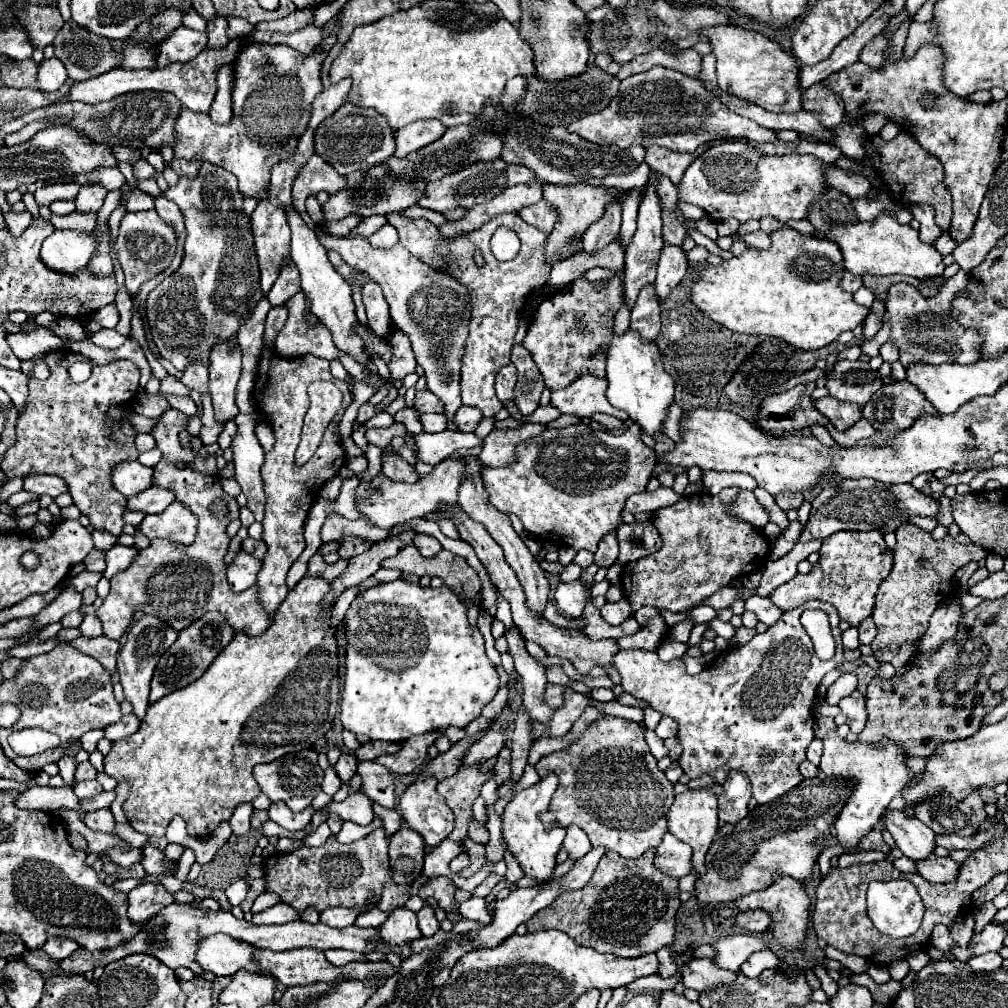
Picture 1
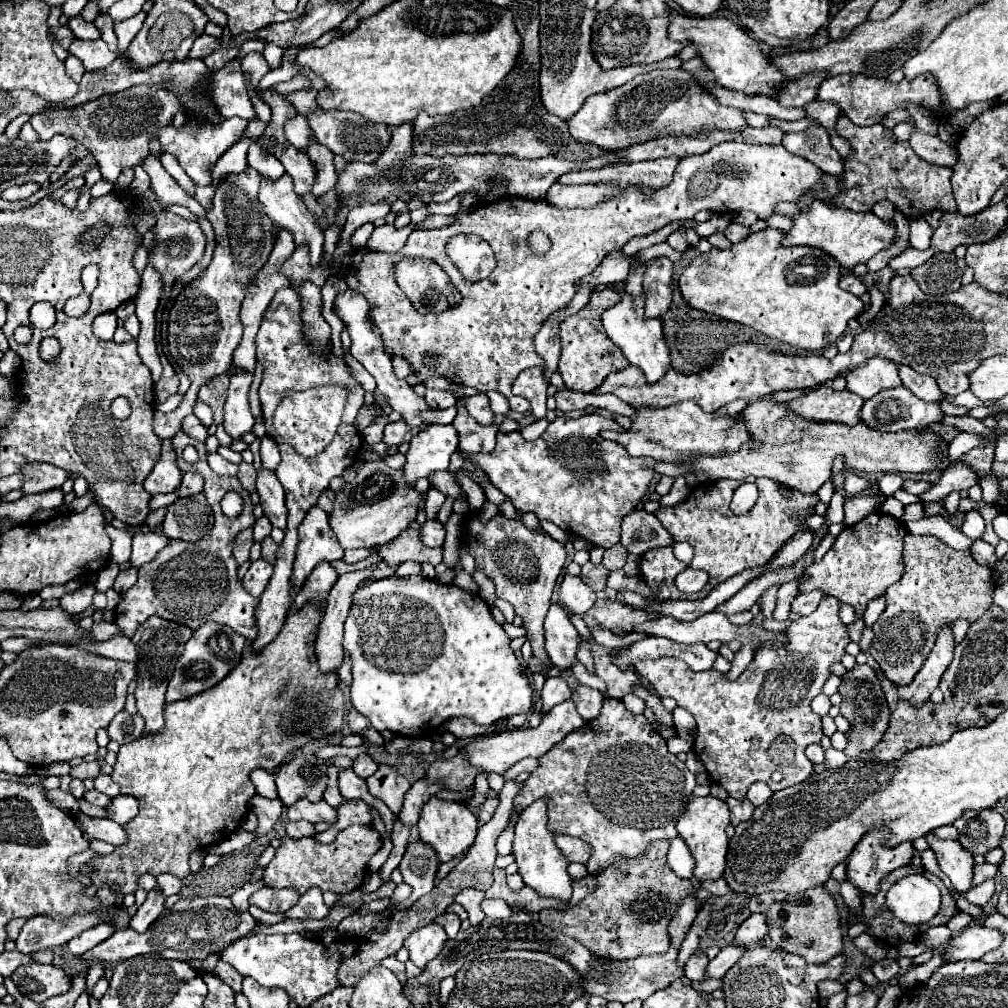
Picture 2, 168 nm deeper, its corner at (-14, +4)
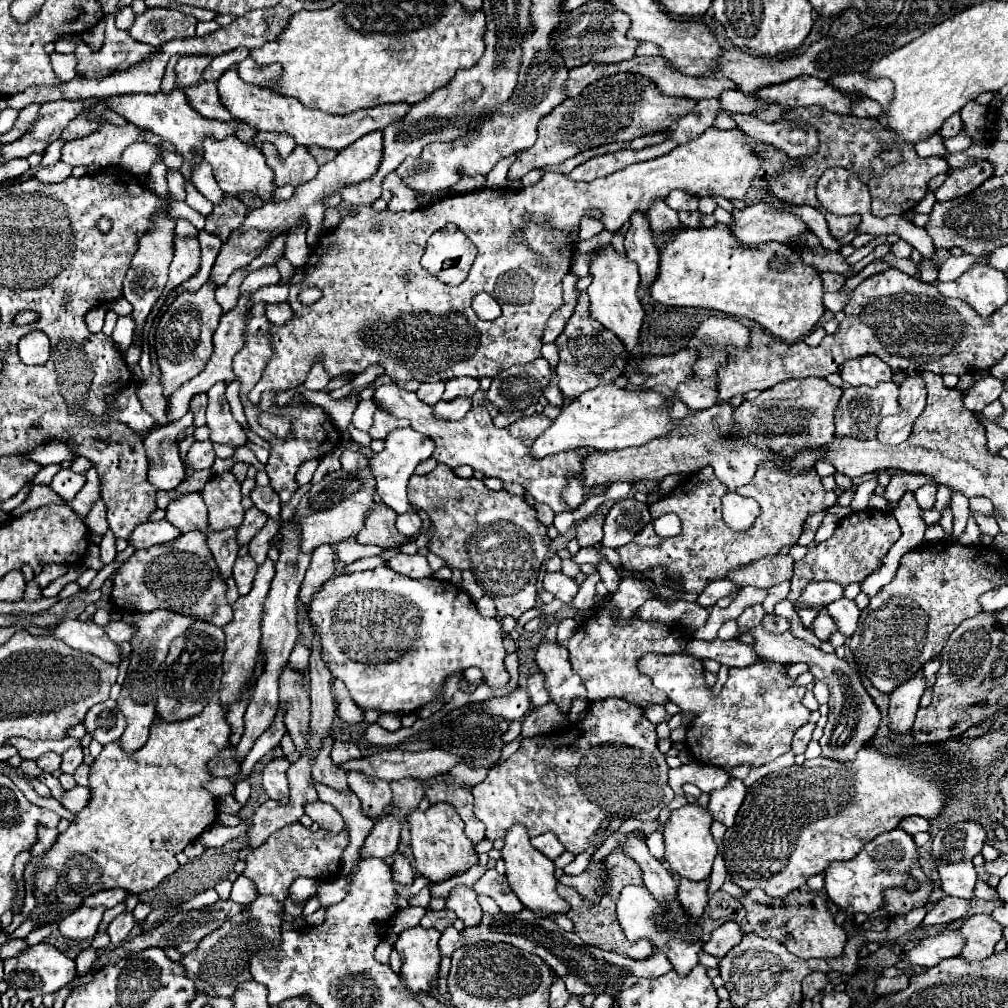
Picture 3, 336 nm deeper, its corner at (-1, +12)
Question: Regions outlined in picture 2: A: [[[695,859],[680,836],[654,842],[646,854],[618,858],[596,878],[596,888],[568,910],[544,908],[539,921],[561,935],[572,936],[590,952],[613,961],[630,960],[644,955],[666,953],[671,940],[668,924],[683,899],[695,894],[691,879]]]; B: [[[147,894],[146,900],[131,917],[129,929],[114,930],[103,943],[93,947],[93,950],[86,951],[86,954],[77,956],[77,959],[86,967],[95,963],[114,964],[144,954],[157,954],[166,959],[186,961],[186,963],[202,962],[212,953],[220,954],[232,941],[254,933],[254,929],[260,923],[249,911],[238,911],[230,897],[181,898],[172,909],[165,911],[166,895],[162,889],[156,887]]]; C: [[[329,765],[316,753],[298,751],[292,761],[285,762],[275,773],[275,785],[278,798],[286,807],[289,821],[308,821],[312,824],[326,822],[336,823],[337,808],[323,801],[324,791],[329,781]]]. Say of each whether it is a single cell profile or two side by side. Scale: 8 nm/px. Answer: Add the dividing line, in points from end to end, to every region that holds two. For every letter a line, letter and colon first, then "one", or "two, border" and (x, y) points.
A: two, border (669, 840), (669, 846), (666, 851), (667, 865), (679, 877), (690, 880)
B: two, border (164, 909), (143, 932), (130, 928)
C: two, border (322, 800), (311, 801), (306, 798), (299, 798), (287, 808)

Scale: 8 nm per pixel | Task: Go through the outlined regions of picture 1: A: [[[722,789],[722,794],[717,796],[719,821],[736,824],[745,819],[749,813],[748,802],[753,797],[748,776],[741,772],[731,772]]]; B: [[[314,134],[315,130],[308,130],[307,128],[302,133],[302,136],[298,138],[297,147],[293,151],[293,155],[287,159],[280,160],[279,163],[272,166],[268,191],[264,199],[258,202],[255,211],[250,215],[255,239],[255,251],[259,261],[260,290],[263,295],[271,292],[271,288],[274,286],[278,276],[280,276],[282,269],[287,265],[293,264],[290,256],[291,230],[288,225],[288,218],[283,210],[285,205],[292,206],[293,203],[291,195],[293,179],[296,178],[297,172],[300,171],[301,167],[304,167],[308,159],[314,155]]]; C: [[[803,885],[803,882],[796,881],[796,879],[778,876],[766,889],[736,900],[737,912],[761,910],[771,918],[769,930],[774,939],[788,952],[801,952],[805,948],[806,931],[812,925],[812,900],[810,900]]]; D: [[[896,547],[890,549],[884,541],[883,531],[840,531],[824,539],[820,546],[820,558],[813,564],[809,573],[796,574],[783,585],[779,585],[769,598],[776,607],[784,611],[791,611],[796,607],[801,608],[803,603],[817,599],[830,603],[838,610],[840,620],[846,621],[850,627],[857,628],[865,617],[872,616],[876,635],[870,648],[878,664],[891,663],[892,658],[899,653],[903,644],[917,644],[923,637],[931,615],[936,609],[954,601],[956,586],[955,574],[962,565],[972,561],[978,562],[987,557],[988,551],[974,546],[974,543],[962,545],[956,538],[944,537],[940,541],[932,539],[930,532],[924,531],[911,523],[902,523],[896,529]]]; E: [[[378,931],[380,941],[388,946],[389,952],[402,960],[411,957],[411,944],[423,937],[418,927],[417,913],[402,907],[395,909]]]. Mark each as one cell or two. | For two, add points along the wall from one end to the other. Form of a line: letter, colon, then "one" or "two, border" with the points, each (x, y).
A: one
B: one
C: one
D: two, border (892, 549), (891, 568), (877, 587), (874, 595), (872, 615)
E: one

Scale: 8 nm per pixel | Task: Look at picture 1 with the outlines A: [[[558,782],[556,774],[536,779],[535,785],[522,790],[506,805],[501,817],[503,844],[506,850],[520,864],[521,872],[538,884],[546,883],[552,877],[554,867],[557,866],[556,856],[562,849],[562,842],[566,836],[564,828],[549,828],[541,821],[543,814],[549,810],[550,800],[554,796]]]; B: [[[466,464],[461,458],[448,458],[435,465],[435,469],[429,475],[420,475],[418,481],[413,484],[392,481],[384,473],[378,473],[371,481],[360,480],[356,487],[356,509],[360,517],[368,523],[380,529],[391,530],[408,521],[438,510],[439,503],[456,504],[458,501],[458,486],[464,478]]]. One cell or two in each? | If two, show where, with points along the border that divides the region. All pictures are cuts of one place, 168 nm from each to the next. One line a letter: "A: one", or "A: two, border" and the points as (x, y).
A: one
B: one

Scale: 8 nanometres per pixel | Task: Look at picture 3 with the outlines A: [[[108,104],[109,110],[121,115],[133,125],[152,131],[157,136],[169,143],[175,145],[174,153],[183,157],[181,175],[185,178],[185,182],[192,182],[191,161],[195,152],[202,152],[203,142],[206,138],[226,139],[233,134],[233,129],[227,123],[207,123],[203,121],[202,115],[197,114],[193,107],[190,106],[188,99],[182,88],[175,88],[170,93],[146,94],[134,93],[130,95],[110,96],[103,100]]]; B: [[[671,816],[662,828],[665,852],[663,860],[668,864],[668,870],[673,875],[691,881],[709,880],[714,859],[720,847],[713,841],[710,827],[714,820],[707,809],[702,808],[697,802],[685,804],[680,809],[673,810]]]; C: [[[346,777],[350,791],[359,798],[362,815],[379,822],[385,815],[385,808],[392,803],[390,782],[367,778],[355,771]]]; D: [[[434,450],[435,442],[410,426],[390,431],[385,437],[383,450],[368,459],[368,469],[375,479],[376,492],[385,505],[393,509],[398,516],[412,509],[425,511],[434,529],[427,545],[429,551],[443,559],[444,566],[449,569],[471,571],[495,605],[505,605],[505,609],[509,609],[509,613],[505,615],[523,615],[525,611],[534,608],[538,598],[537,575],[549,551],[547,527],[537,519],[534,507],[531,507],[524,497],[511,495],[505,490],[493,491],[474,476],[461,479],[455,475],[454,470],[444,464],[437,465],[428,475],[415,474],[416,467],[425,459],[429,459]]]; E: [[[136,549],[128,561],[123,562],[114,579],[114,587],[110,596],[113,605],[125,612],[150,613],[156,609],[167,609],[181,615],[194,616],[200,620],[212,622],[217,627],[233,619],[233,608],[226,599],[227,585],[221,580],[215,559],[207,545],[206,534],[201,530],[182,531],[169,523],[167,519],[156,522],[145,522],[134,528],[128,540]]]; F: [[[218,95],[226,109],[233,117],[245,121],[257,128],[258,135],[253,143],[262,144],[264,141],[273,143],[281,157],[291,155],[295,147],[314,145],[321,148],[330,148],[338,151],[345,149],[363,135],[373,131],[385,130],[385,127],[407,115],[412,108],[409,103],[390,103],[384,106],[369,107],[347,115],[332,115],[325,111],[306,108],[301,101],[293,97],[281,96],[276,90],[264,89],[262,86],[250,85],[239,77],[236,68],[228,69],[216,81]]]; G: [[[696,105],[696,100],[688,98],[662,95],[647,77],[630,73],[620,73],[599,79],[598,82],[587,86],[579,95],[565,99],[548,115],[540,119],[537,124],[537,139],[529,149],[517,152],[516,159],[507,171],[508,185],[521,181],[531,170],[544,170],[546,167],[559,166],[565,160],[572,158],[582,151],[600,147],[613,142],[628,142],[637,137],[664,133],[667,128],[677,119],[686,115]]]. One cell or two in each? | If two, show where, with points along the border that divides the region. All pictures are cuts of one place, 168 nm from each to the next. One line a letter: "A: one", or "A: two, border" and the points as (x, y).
A: one
B: one
C: one
D: two, border (414, 474), (408, 479), (406, 489), (408, 503), (413, 508)
E: two, border (183, 531), (167, 542), (136, 550)
F: two, border (258, 130), (285, 132), (298, 145)
G: one

